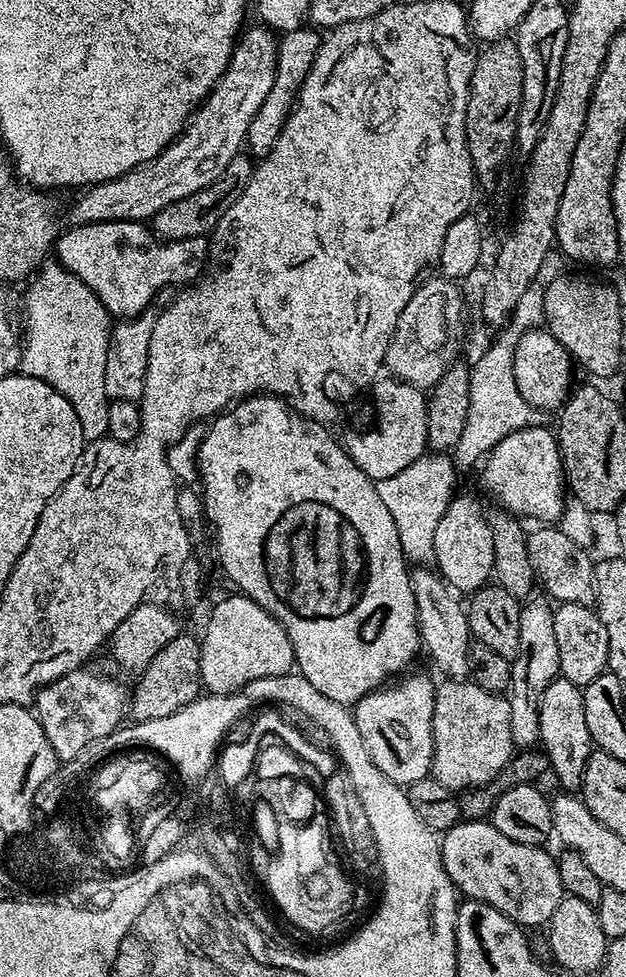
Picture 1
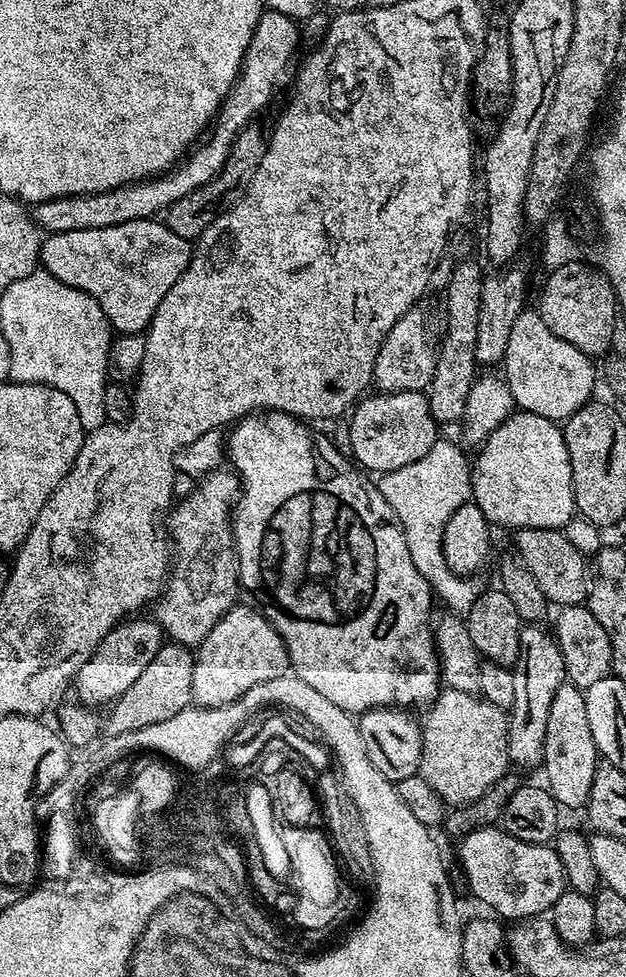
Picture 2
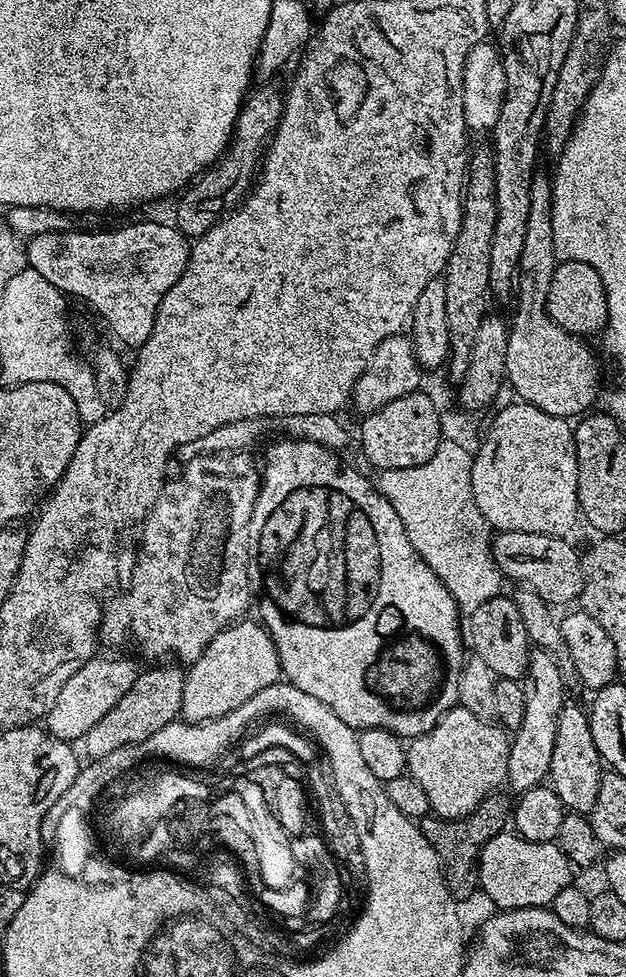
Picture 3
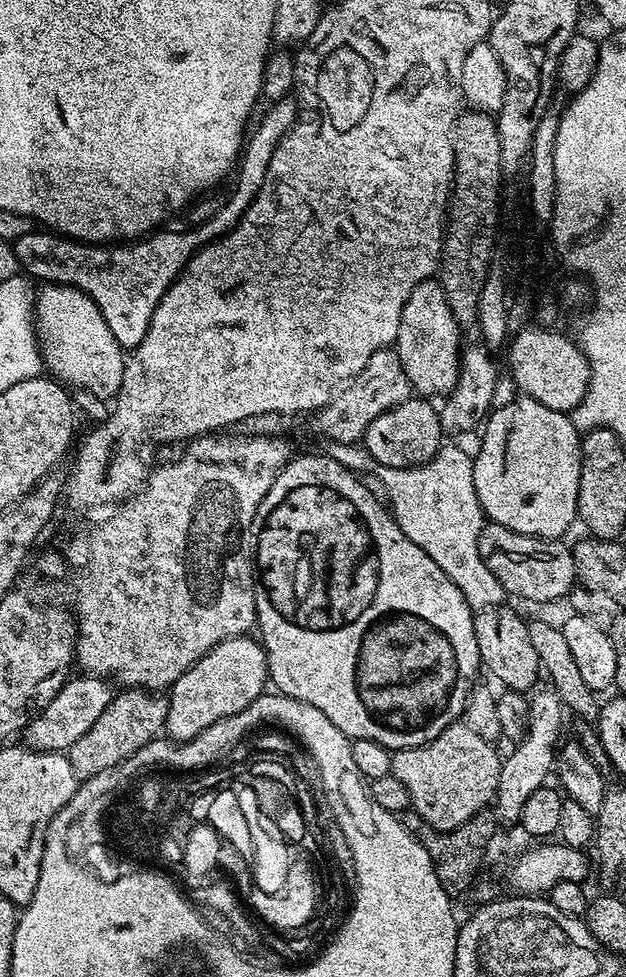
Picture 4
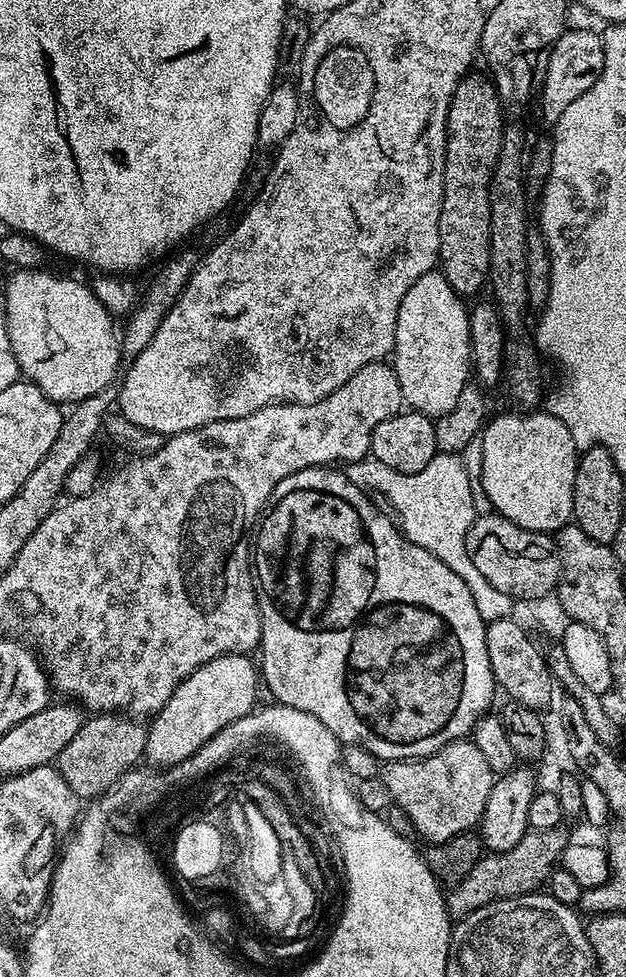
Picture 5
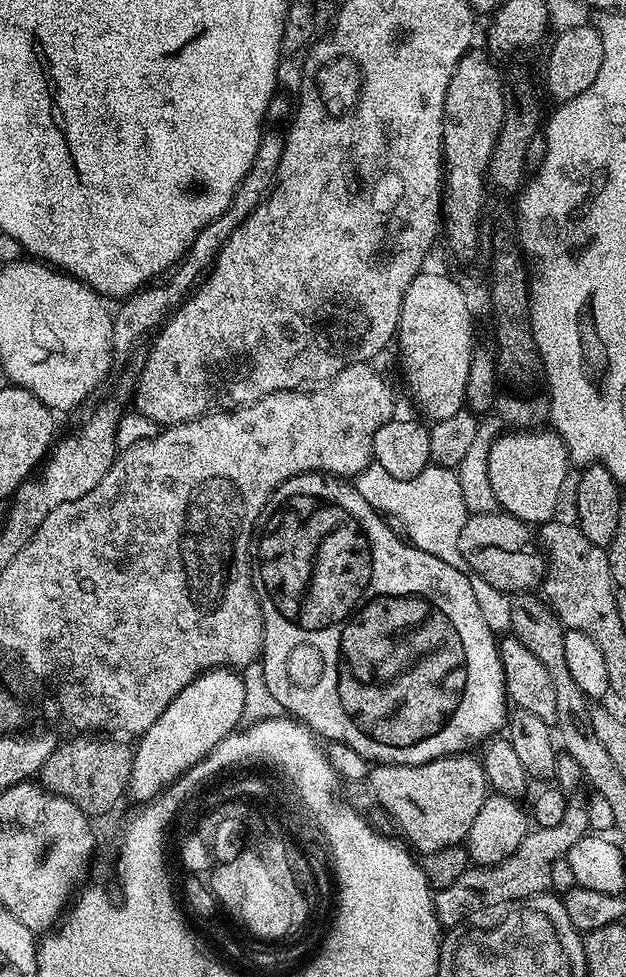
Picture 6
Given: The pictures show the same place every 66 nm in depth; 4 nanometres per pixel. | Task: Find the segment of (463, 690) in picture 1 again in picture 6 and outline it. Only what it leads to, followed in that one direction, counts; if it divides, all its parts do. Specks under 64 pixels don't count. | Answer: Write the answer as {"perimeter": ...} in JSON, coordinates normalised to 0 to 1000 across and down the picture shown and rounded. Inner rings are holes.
{"perimeter":[[[754,772],[708,774],[679,782],[601,782],[589,785],[585,801],[597,813],[602,824],[615,827],[633,838],[639,852],[666,868],[666,873],[698,872],[708,868],[740,865],[748,859],[751,845],[770,829],[770,821],[781,814],[783,803],[773,794],[773,784]]]}

